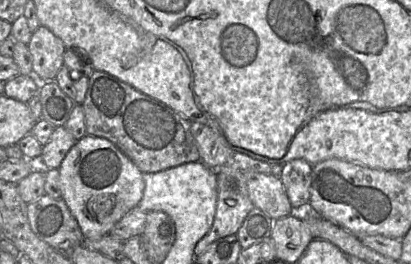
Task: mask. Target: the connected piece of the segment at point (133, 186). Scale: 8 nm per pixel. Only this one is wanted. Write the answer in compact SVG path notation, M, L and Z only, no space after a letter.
M86 134L77 140L58 170L61 198L85 239L98 239L109 234L125 214L138 206L143 197L143 173L119 148L102 137Z

